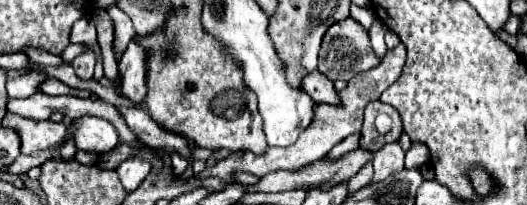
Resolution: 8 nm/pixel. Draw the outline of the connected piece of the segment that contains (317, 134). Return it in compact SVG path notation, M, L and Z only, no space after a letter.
M399 43L396 47L388 49L384 61L370 69L368 73L360 73L360 77L354 77L346 89L340 91L340 99L344 101L344 105L340 107L334 107L334 105L318 105L314 109L314 119L312 123L308 125L308 129L304 133L300 133L298 141L292 145L292 147L286 147L286 149L278 149L278 147L268 147L266 153L262 155L254 155L250 151L240 151L240 153L234 153L232 157L216 163L216 167L212 169L204 169L204 173L196 175L196 177L220 177L224 181L234 181L234 171L250 171L252 175L256 177L262 177L270 171L280 171L280 169L286 169L286 171L296 171L304 165L310 165L312 161L318 161L322 159L336 143L340 143L344 137L348 137L350 133L354 131L360 131L362 129L362 121L364 121L364 107L370 103L370 101L376 101L382 94L382 91L386 87L390 87L394 81L400 77L406 61L406 48L402 43Z

